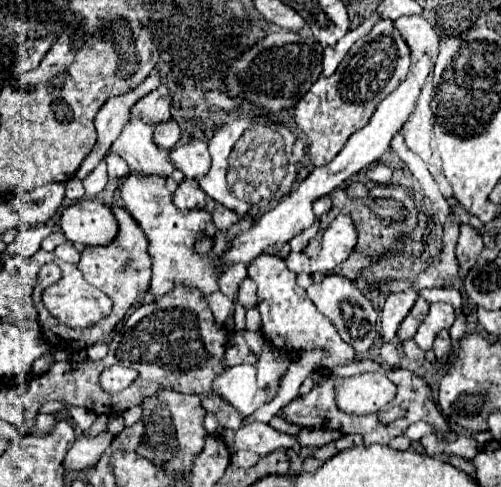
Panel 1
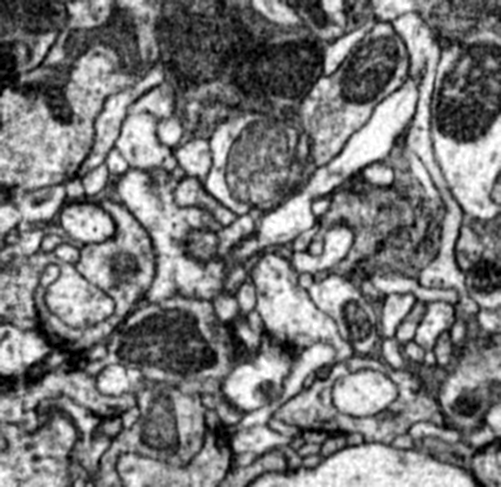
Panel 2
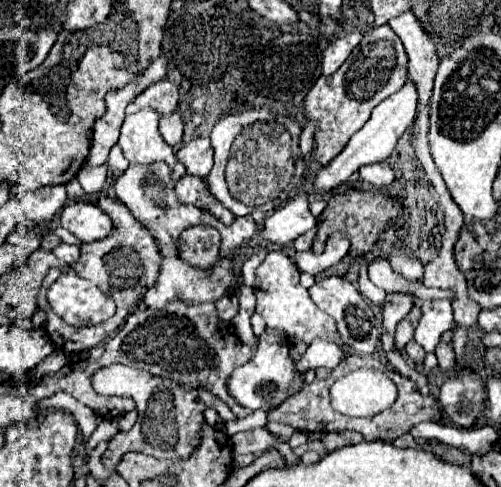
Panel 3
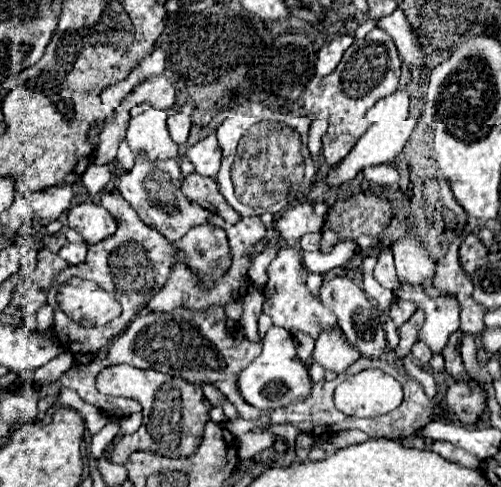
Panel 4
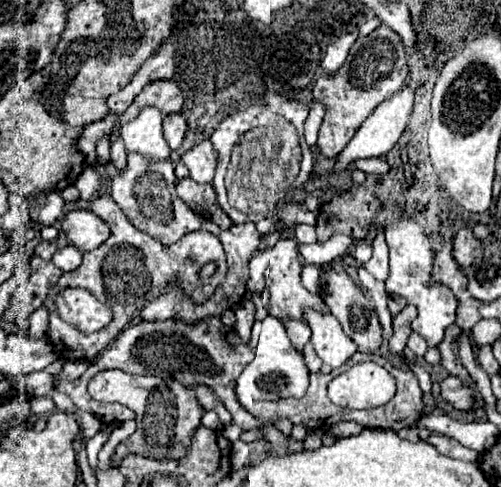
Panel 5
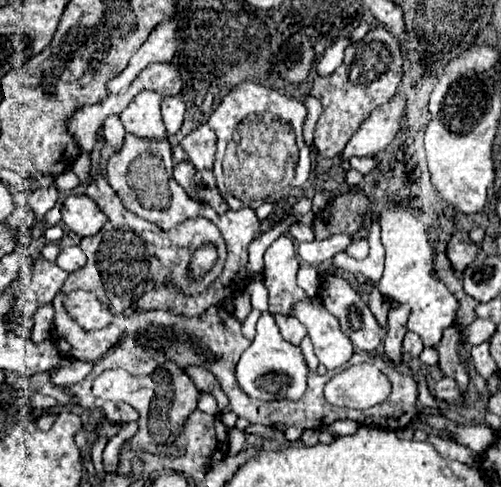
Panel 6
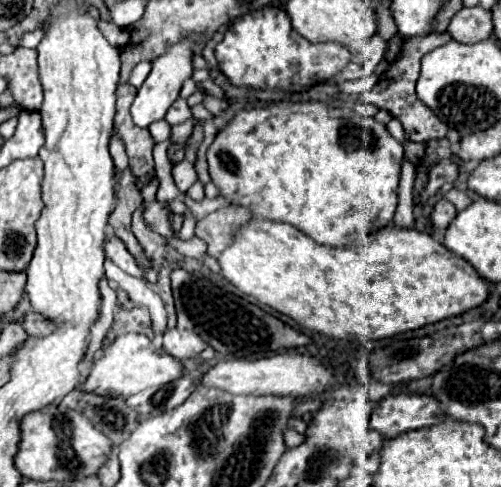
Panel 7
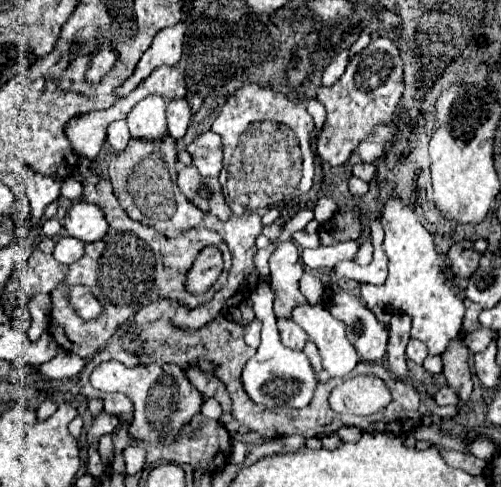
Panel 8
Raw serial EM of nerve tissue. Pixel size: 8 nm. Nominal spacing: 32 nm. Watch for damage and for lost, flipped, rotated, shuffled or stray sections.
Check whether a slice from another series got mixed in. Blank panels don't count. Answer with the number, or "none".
7

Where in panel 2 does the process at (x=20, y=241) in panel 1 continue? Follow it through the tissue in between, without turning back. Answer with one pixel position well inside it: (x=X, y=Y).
(x=29, y=241)

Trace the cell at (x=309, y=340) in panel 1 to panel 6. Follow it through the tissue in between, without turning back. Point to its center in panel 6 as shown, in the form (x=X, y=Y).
(x=280, y=260)

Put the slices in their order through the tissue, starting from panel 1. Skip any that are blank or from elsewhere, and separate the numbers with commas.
1, 2, 3, 4, 5, 6, 8

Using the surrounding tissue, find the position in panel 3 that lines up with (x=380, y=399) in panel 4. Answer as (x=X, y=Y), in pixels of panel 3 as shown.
(x=374, y=398)

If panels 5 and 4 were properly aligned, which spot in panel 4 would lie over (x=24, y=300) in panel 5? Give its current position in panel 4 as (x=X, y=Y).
(x=31, y=294)

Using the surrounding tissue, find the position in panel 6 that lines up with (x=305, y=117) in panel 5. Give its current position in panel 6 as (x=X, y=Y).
(x=300, y=117)

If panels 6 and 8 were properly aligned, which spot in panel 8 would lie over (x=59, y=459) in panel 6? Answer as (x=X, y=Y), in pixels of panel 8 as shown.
(x=55, y=452)

